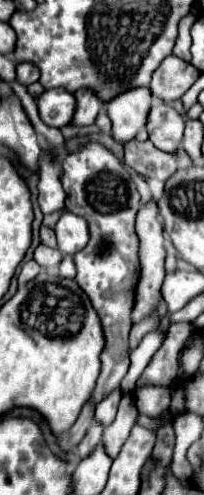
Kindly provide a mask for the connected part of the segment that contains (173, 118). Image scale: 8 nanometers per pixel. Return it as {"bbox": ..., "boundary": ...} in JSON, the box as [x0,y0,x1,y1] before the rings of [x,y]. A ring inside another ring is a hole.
{"bbox":[147,101,185,153],"boundary":[[[161,101],[153,103],[147,117],[147,131],[155,147],[169,153],[175,151],[181,145],[183,127],[185,127],[185,121],[173,107]]]}

